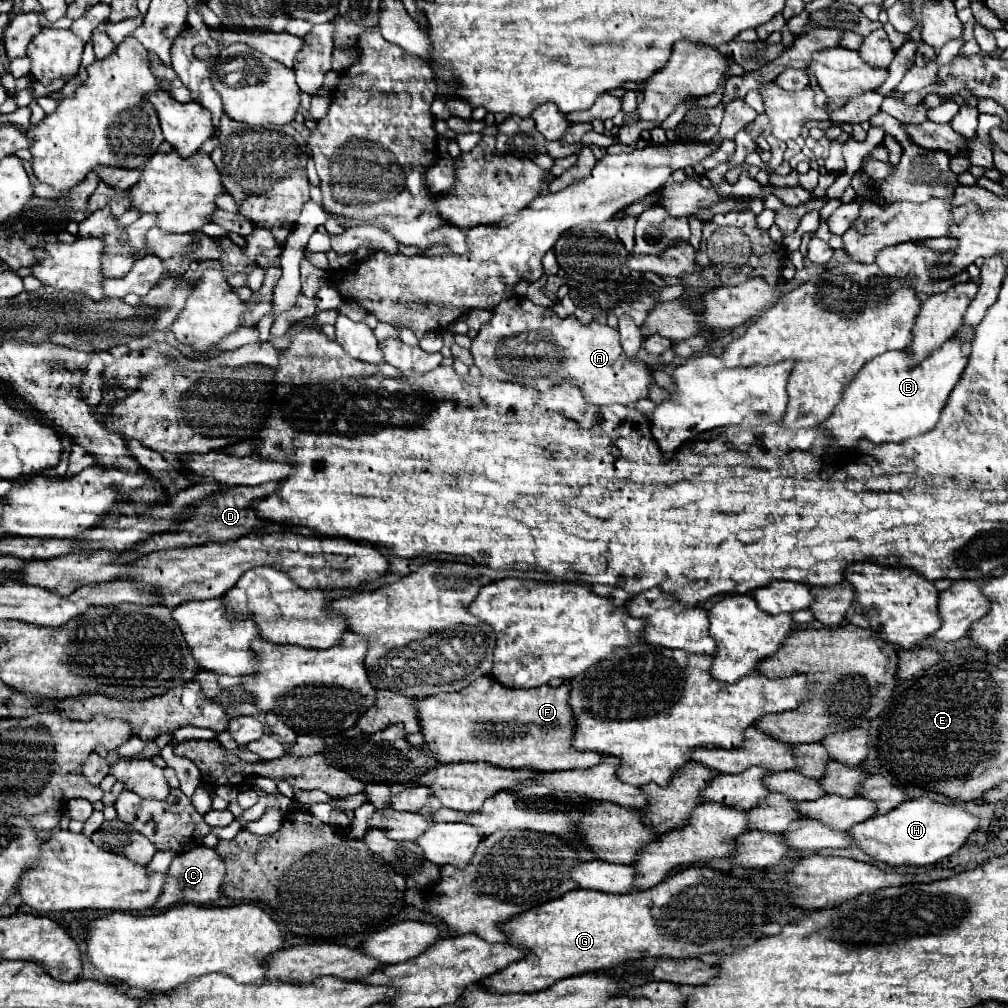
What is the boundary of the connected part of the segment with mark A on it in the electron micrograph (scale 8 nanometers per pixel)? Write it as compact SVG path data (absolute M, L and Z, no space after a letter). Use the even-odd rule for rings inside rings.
M514 295L510 299L504 299L492 313L490 323L482 325L478 335L472 341L472 357L474 365L480 367L482 375L500 379L500 381L512 381L520 385L530 385L538 391L546 391L558 383L572 383L584 391L584 397L592 405L626 405L634 407L640 399L648 397L648 389L654 383L654 371L642 363L638 357L628 357L620 345L618 331L600 325L596 321L582 325L574 315L568 315L560 319L552 309L548 307L538 307L534 305L528 297Z

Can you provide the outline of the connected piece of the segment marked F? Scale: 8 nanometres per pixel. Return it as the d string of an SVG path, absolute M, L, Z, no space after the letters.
M486 675L482 679L476 679L470 687L454 693L442 693L434 697L424 697L418 703L418 713L422 719L422 733L424 733L424 749L430 751L440 759L440 763L490 763L498 767L508 769L522 769L530 767L536 771L564 771L564 769L588 769L594 765L600 765L604 755L596 751L578 751L572 745L574 733L576 733L576 719L574 711L568 703L570 689L566 685L560 685L556 689L552 687L536 687L534 691L522 691L522 689L508 689L502 687L494 677Z

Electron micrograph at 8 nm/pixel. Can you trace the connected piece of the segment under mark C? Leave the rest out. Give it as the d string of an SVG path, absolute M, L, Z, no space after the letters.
M198 845L178 857L174 857L168 873L166 873L166 887L162 891L162 899L158 899L156 907L158 909L168 909L172 905L178 903L196 903L196 905L206 905L212 903L216 899L220 899L222 891L222 881L224 881L226 869L224 869L224 861L222 857L216 855L214 849L206 847L206 845Z

